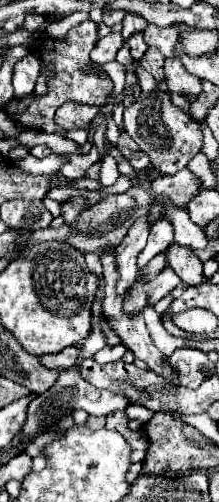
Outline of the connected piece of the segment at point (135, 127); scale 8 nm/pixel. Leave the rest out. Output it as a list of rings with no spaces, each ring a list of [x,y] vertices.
[[[153,91],[147,99],[135,101],[131,107],[125,109],[123,121],[125,131],[139,145],[139,149],[149,155],[151,165],[163,175],[175,175],[177,171],[185,169],[187,163],[203,147],[203,133],[199,125],[183,109],[175,107],[169,99],[169,93],[163,91]]]

